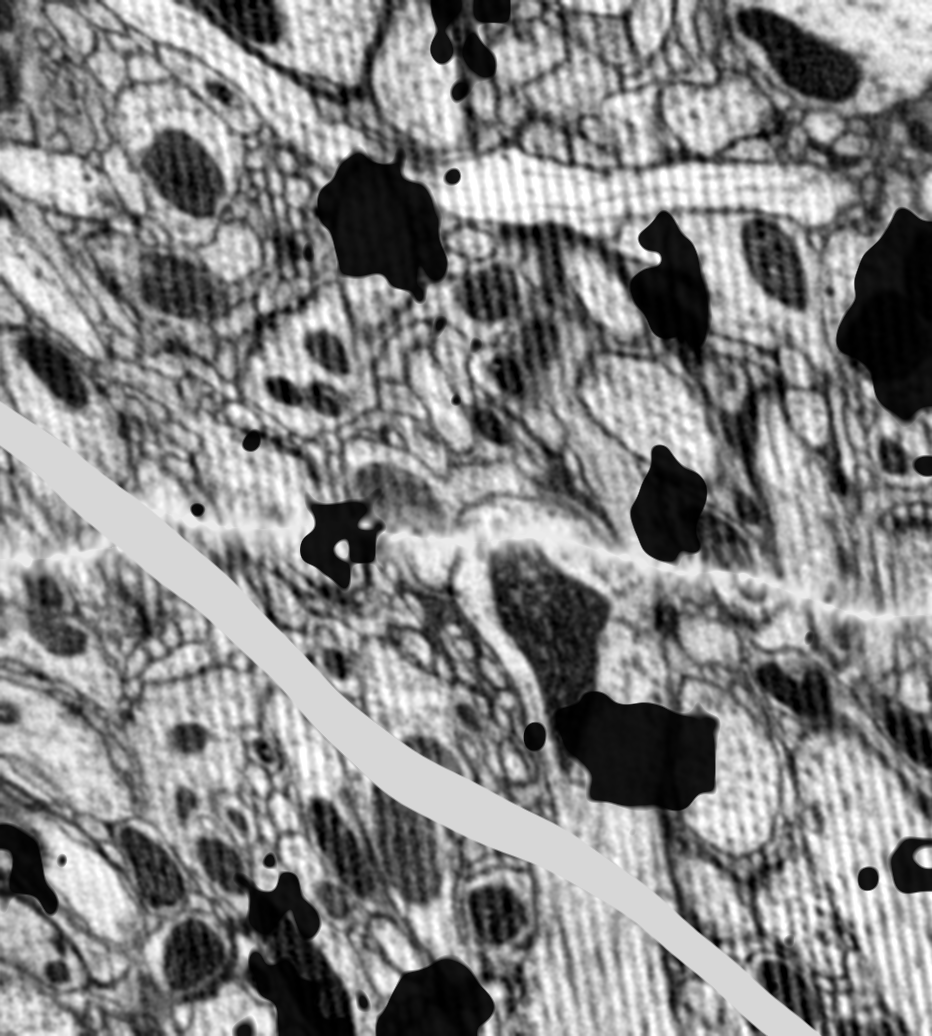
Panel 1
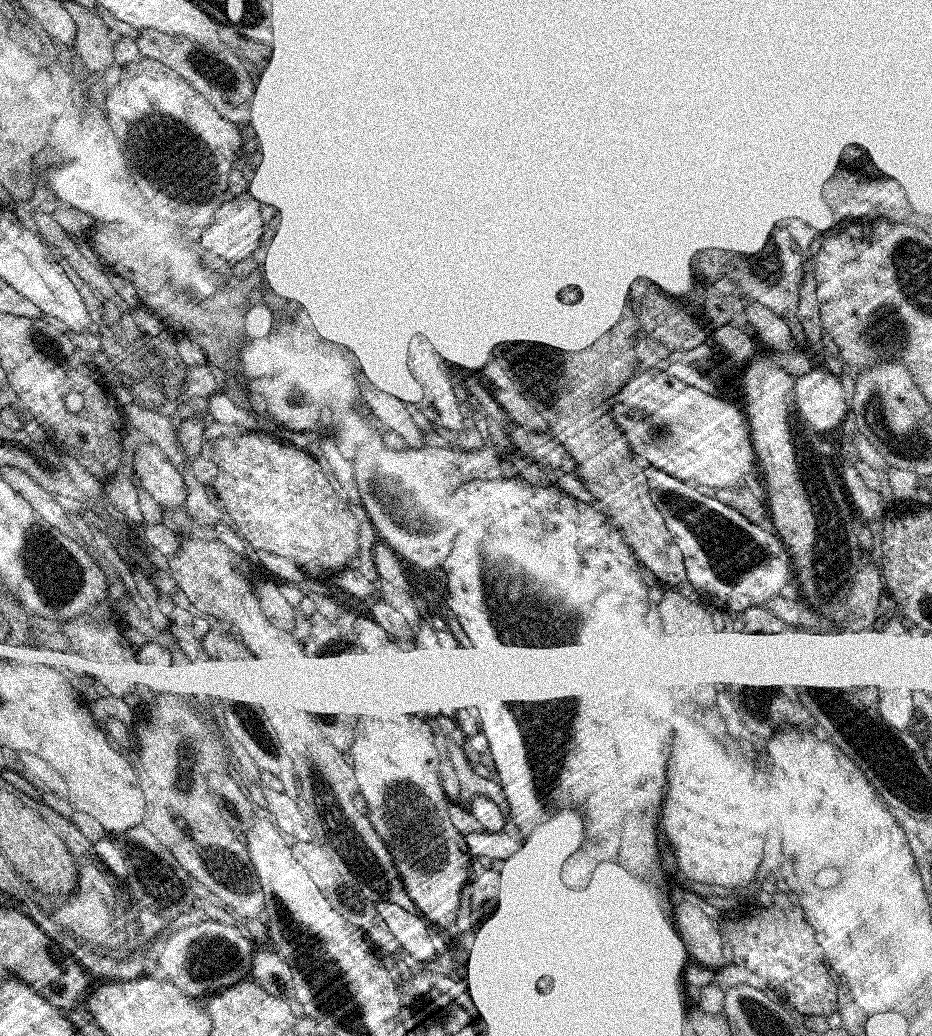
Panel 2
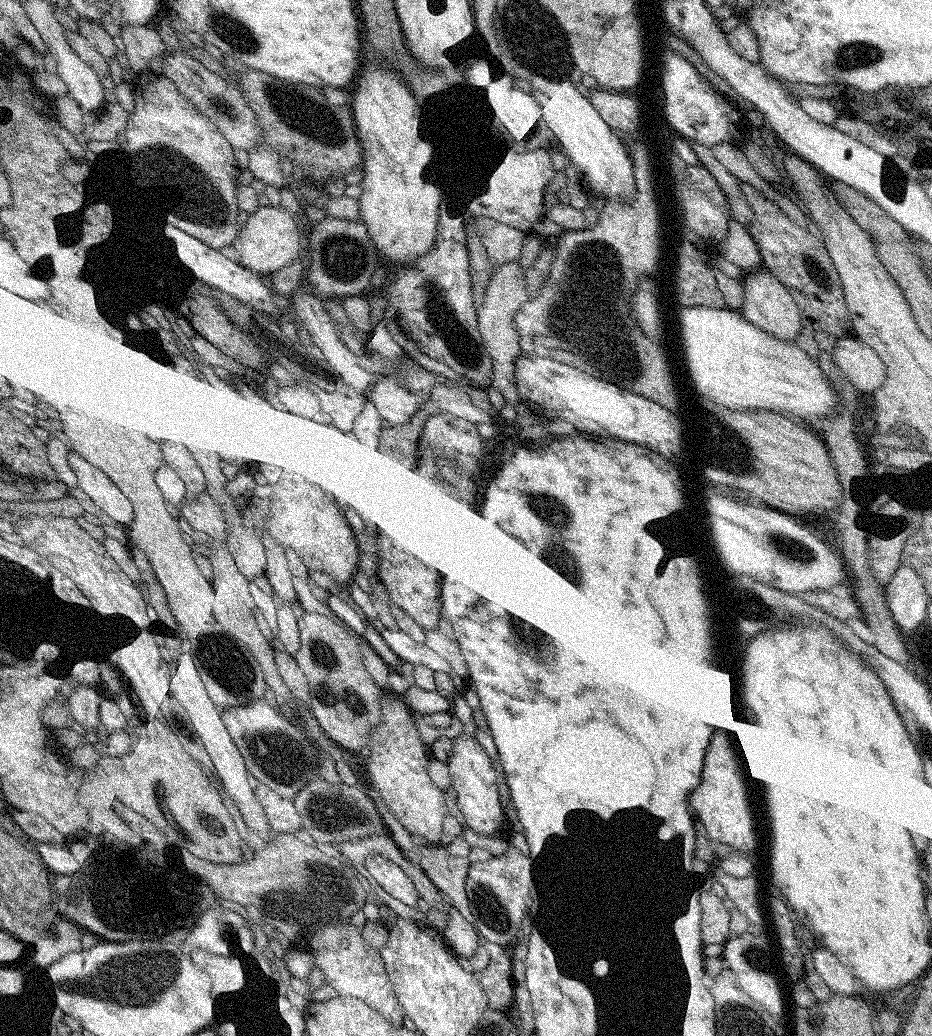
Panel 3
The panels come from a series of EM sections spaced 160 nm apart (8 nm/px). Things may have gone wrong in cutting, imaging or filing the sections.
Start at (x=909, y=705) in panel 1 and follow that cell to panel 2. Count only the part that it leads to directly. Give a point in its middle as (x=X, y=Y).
(x=895, y=696)

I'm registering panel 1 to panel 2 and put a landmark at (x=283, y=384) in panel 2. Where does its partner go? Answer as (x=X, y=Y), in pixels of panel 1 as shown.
(x=270, y=388)

